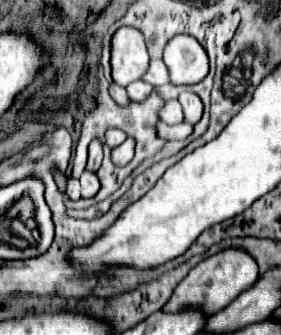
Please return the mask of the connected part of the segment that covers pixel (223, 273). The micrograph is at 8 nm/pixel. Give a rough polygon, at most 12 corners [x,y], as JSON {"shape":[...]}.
{"shape":[[237,247],[203,259],[163,311],[213,315],[259,279]]}

